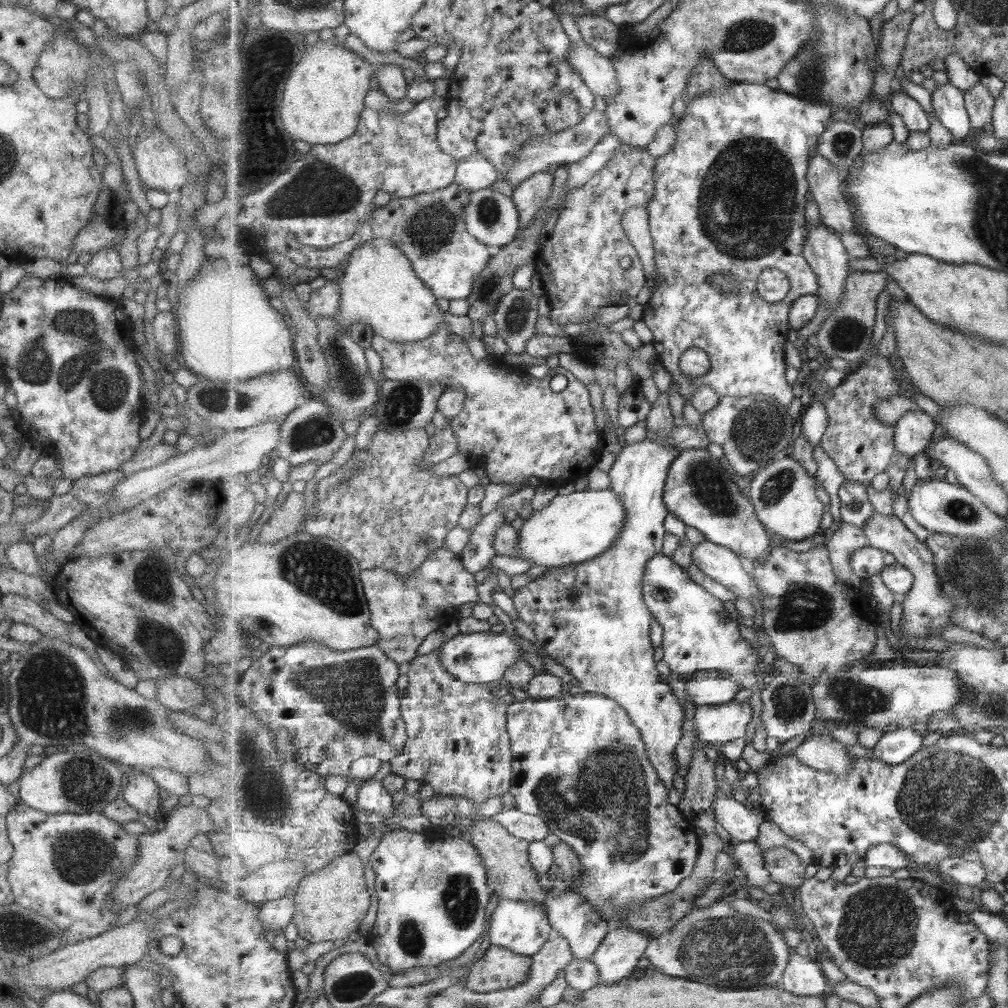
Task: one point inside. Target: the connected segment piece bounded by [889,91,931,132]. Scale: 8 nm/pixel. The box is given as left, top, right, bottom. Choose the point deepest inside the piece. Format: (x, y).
(912, 112)

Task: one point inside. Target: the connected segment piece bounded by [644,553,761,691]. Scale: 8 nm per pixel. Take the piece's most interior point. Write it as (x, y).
(699, 634)

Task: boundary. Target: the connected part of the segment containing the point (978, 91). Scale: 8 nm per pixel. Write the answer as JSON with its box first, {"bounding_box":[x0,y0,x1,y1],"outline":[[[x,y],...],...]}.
{"bounding_box":[965,82,995,133],"outline":[[[981,82],[975,88],[965,91],[965,108],[971,120],[973,133],[983,132],[987,124],[992,124],[995,105],[995,96]]]}

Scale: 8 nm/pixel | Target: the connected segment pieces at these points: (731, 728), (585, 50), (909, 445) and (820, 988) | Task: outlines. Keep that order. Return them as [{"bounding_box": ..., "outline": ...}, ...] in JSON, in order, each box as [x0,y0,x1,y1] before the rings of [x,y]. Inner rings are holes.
[{"bounding_box":[693,700,753,747],"outline":[[[735,700],[720,705],[696,705],[693,728],[697,739],[720,747],[735,739],[745,737],[747,726],[753,720],[751,701]]]},{"bounding_box":[570,41,619,99],"outline":[[[584,41],[573,43],[570,58],[571,66],[582,75],[594,96],[606,99],[619,92],[617,73],[610,58],[605,58]]]},{"bounding_box":[895,409,940,456],"outline":[[[923,409],[910,410],[895,425],[895,442],[898,451],[915,456],[923,452],[940,432],[933,416]]]},{"bounding_box":[779,947,832,997],"outline":[[[791,947],[789,964],[784,978],[779,984],[783,990],[798,996],[822,997],[830,992],[832,984],[827,980],[821,963],[811,960],[809,956],[801,955]]]}]

